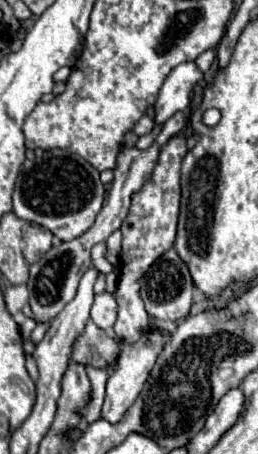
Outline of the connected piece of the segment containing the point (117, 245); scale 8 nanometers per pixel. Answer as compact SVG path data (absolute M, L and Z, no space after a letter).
M113 232L107 238L107 260L119 264L119 252L121 252L121 232Z

